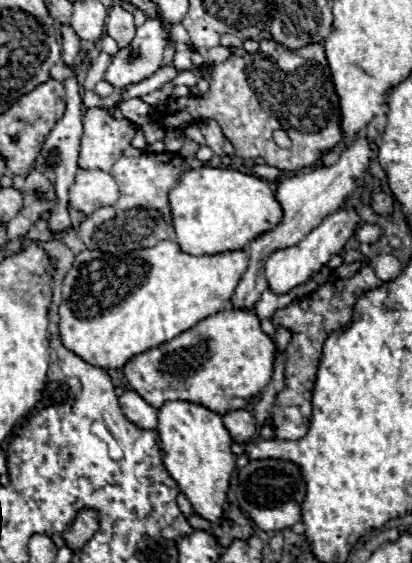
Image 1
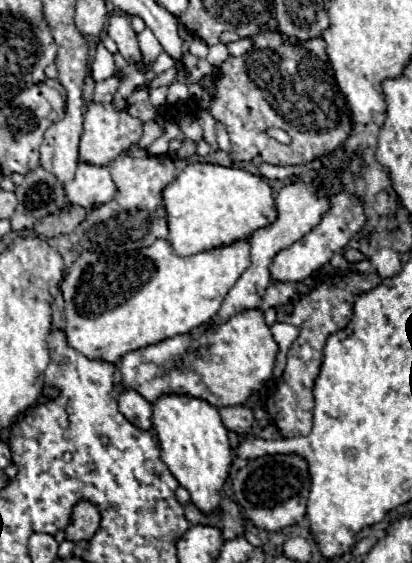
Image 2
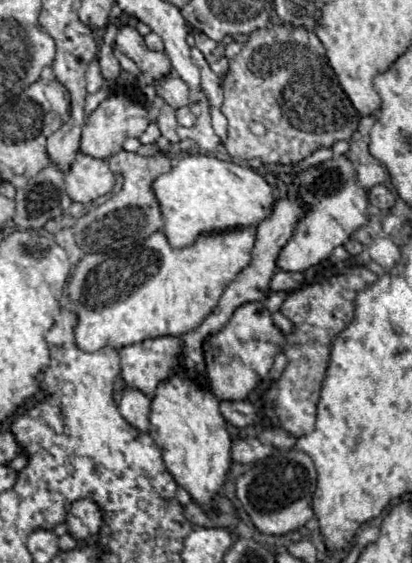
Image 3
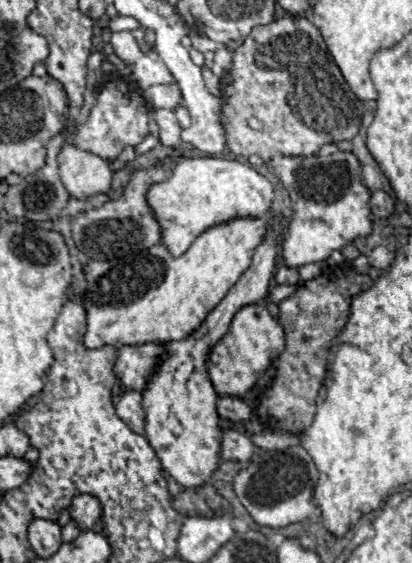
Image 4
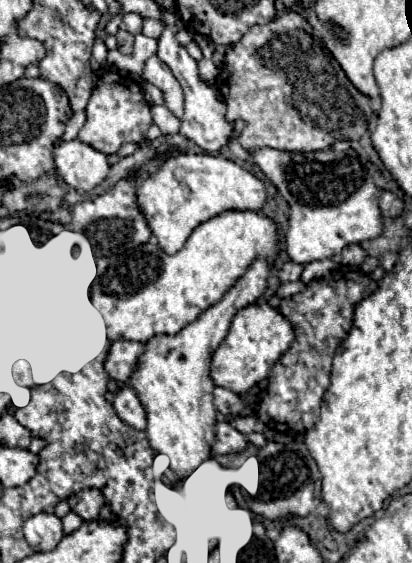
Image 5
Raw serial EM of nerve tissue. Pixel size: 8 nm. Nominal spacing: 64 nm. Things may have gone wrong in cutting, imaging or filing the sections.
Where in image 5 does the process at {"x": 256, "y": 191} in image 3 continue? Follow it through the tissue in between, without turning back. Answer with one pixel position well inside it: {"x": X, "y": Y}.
{"x": 190, "y": 189}

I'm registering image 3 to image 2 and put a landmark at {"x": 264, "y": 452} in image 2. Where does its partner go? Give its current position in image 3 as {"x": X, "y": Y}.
{"x": 267, "y": 455}

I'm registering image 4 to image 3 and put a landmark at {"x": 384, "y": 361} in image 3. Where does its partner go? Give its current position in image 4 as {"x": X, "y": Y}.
{"x": 377, "y": 359}

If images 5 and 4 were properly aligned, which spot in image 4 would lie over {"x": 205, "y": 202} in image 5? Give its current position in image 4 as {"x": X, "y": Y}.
{"x": 210, "y": 203}

